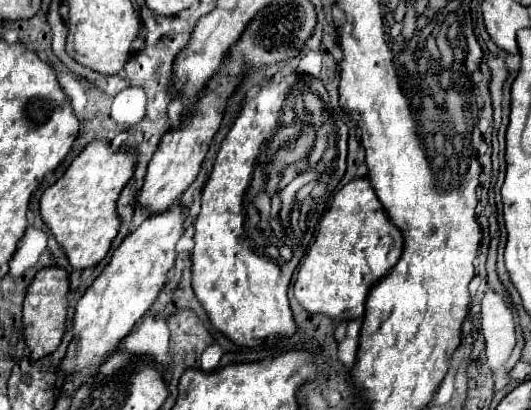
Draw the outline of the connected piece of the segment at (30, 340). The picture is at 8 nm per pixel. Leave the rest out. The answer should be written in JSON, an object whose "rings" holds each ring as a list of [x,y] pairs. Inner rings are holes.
{"rings":[[[59,267],[41,269],[31,281],[25,295],[25,303],[23,303],[23,337],[25,337],[25,345],[31,351],[33,361],[39,361],[51,355],[59,347],[63,331],[65,331],[67,293],[69,293],[67,273]]]}

